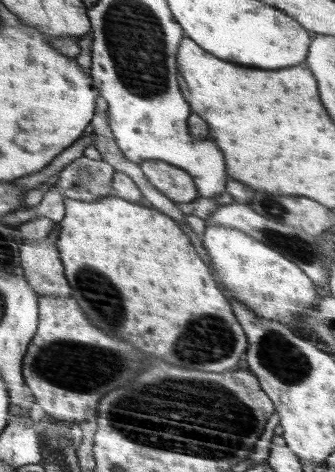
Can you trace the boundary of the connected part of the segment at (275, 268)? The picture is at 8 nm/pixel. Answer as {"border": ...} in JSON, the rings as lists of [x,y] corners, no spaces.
{"border":[[[206,224],[205,228],[202,240],[206,254],[216,270],[216,278],[220,278],[220,284],[229,296],[238,302],[246,302],[248,309],[256,315],[276,318],[284,324],[298,319],[312,306],[316,298],[313,280],[296,263],[290,262],[267,243],[252,238],[246,231],[215,224]]]}

